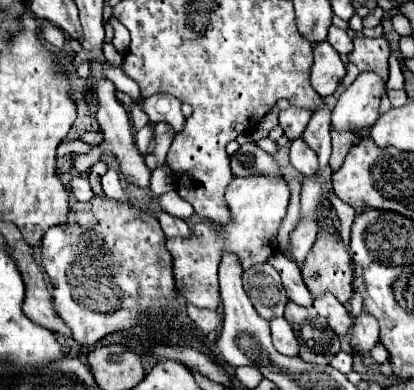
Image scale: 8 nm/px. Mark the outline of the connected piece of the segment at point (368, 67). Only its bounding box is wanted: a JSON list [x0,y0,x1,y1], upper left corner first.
[343,36,389,84]

